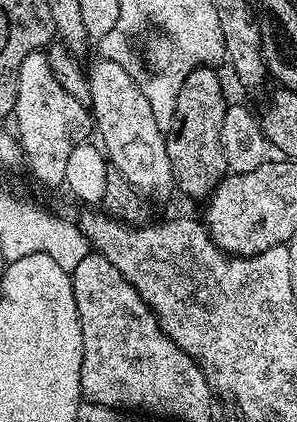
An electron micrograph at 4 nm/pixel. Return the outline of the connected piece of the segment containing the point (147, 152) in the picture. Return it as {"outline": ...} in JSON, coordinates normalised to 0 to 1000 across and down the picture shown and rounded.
{"outline":[[[350,135],[330,142],[293,168],[300,254],[377,403],[397,405],[458,453],[492,467],[556,462],[569,450],[579,455],[589,436],[576,382],[562,372],[556,318],[522,282],[505,239],[407,154]]]}

